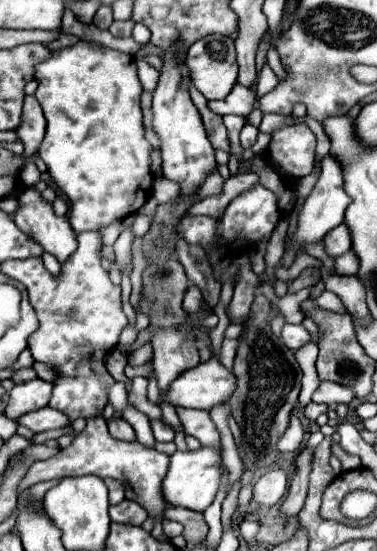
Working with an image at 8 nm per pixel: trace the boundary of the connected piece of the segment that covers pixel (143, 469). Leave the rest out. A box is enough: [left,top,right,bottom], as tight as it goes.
[19,416,169,532]

